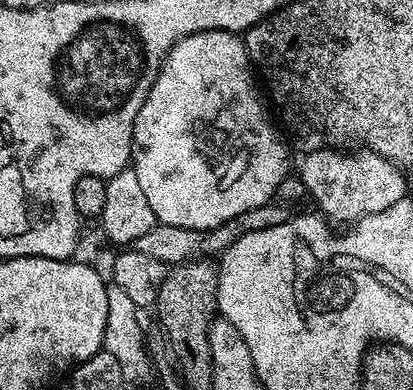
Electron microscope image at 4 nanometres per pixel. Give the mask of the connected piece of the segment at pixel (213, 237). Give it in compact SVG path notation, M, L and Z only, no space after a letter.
M271 201L260 205L256 209L248 209L240 213L232 221L224 225L216 225L207 231L200 229L184 229L180 225L164 225L158 223L144 237L140 237L133 244L133 250L146 254L148 257L156 257L156 261L167 265L175 263L187 263L193 259L205 259L207 257L218 257L226 252L237 239L248 233L256 233L260 229L272 229L272 225L284 225L290 222L292 211L289 206L277 201Z

